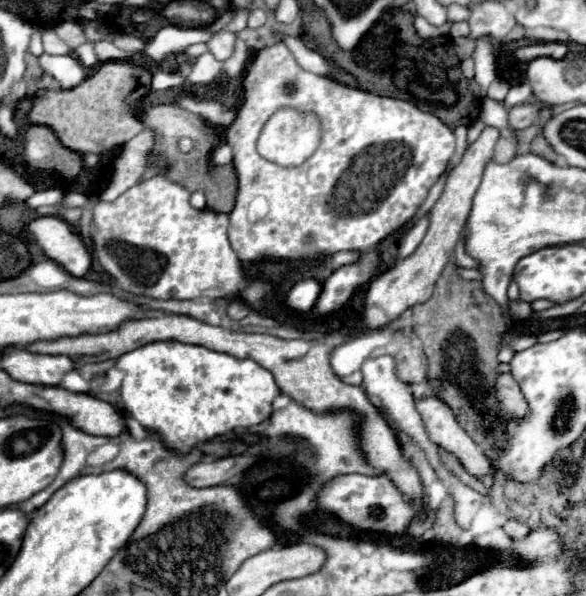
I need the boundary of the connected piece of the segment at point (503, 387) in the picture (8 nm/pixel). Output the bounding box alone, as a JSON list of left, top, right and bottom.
[497,373,529,419]

